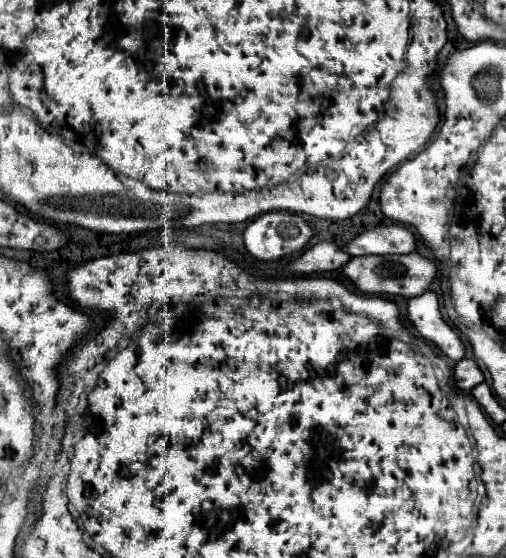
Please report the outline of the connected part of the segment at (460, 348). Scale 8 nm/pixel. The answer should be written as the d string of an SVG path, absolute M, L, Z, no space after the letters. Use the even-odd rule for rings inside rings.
M428 290L422 296L416 296L408 302L408 320L416 326L416 330L436 346L454 362L462 360L466 354L466 346L458 332L446 324L440 314L440 304L436 292Z

